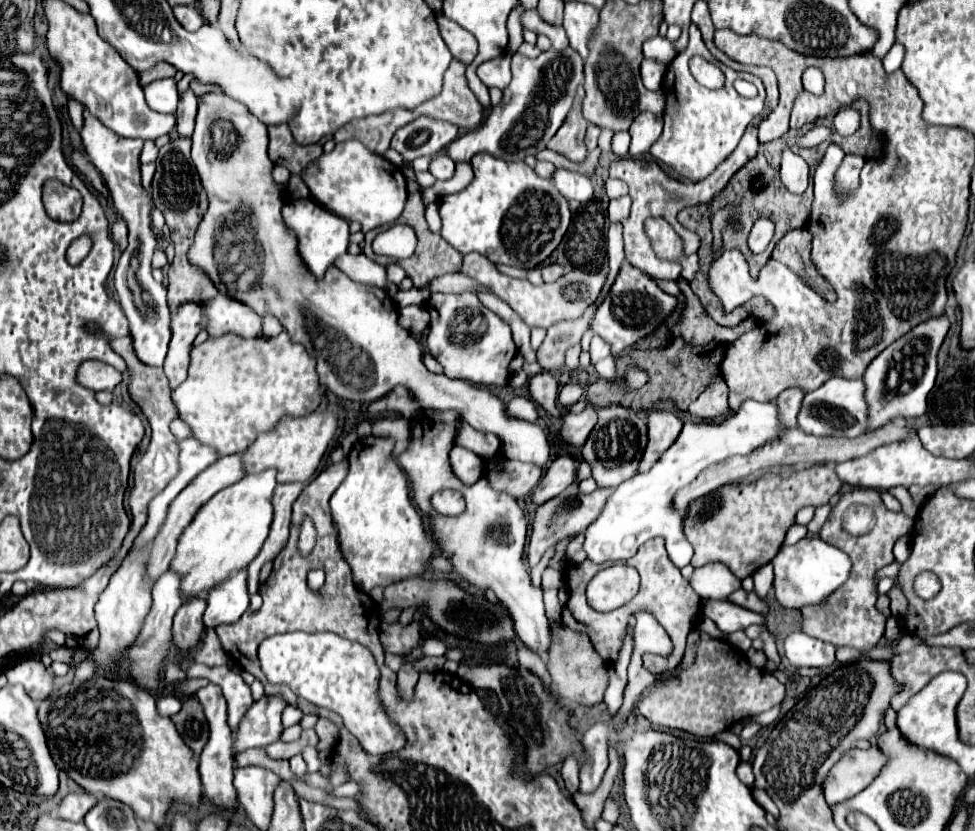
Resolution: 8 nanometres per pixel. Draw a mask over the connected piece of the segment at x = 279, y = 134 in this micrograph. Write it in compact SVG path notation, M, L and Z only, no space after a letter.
M287 125L269 127L269 157L275 165L283 165L289 173L299 175L307 163L317 159L323 153L319 143L315 145L297 145Z

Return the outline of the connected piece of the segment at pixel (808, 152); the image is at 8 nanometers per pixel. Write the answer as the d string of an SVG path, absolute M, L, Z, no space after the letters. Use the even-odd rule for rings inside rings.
M827 141L825 143L821 143L821 145L817 145L817 147L813 147L813 149L803 149L803 147L799 147L799 145L793 145L791 149L795 151L795 153L799 153L807 163L809 163L809 167L813 167L813 171L815 171L815 167L819 165L819 161L823 159L823 155L825 155L825 149L827 149Z

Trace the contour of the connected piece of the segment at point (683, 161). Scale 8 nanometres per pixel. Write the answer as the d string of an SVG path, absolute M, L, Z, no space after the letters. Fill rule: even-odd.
M691 25L691 29L689 29L689 47L683 53L679 53L673 59L673 65L669 65L669 69L667 69L663 93L667 97L667 105L663 111L665 127L663 127L661 137L653 143L651 155L655 159L663 161L665 165L673 167L673 171L687 177L689 181L705 179L723 161L721 153L729 155L733 151L733 147L739 143L741 135L745 133L747 125L763 111L763 105L765 105L763 81L751 73L733 71L727 65L719 63L705 47L701 33L695 25ZM693 55L701 55L701 57L709 59L709 63L715 63L725 73L723 89L717 89L717 91L707 89L693 79L693 75L689 71L689 57L693 57ZM735 79L747 79L747 81L759 85L759 95L755 99L741 97L733 87ZM675 147L679 147L679 151Z

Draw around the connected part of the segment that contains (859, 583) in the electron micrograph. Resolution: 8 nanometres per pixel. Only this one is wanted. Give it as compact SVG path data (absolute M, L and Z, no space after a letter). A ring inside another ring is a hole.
M853 489L853 491L841 493L839 503L831 509L827 521L823 523L819 537L823 541L843 549L849 555L853 569L851 569L849 579L843 583L843 587L839 587L839 591L835 591L835 595L831 595L831 599L827 599L819 605L809 605L809 607L801 609L803 631L807 635L833 643L837 647L855 647L859 651L869 651L877 645L877 641L885 633L885 617L875 609L877 587L873 583L873 577L881 567L895 561L893 545L899 537L911 533L911 523L913 523L913 519L909 519L905 513L887 511L887 507L883 507L879 491L875 491L875 489ZM851 505L867 505L875 513L875 525L865 535L851 535L841 527L841 515Z

